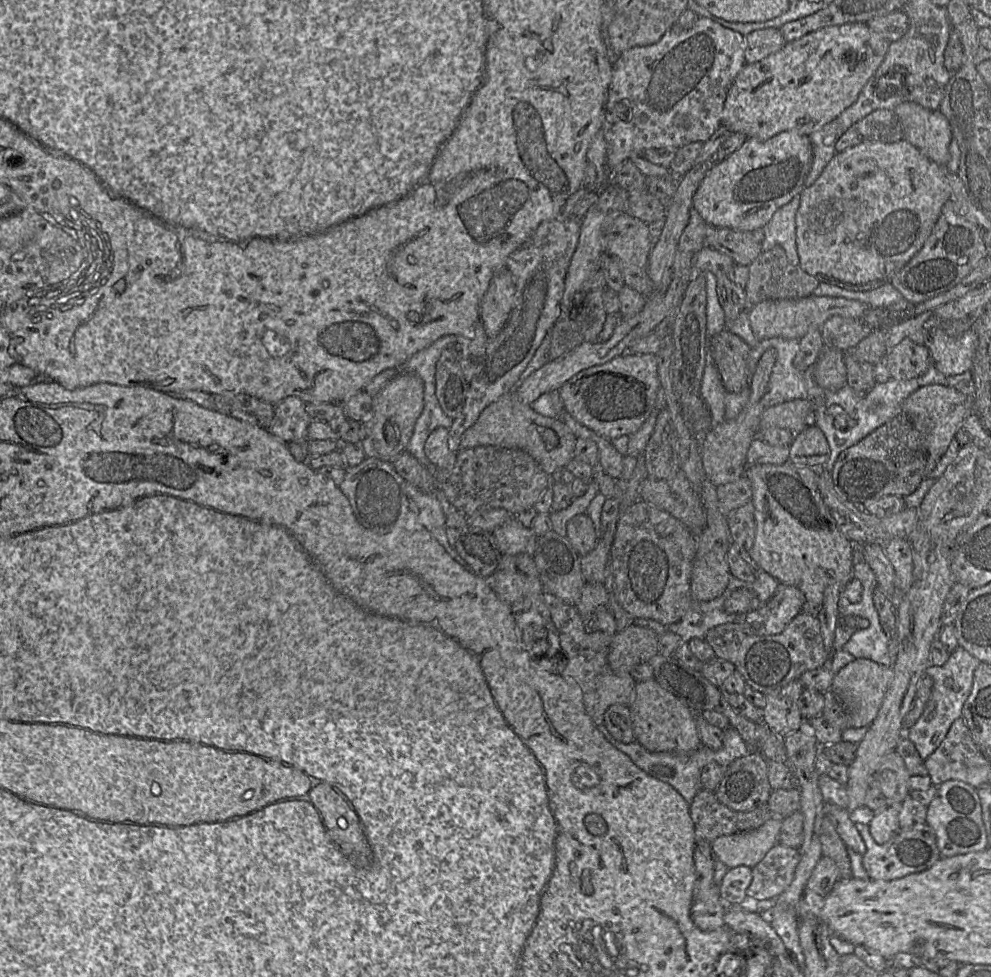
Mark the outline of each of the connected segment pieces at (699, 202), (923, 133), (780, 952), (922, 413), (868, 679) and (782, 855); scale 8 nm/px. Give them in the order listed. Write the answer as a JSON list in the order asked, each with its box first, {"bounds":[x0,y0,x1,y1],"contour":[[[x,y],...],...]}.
[{"bounds":[693,131,813,231],"contour":[[[784,131],[768,140],[748,137],[743,145],[721,161],[714,162],[693,196],[693,206],[709,226],[736,231],[760,231],[774,213],[799,196],[813,161],[813,146],[807,135]]]},{"bounds":[893,102,952,166],"contour":[[[905,102],[893,110],[904,133],[904,139],[929,160],[946,166],[951,155],[952,132],[946,117],[914,102]]]},{"bounds":[723,904,794,959],"contour":[[[728,904],[723,921],[724,926],[735,932],[750,934],[768,942],[779,959],[794,959],[774,928],[759,913],[748,912],[740,905]]]},{"bounds":[902,385,974,477],"contour":[[[948,385],[924,386],[902,403],[902,414],[907,416],[917,430],[923,435],[928,450],[928,462],[925,469],[925,477],[936,468],[941,457],[946,453],[951,441],[963,421],[974,412],[973,400]]]},{"bounds":[831,658,893,727],"contour":[[[855,658],[834,674],[831,690],[844,707],[850,727],[868,727],[876,718],[893,677],[891,666]]]},{"bounds":[747,844,800,900],"contour":[[[777,844],[752,868],[747,897],[766,900],[779,896],[792,882],[800,861],[798,849]]]}]

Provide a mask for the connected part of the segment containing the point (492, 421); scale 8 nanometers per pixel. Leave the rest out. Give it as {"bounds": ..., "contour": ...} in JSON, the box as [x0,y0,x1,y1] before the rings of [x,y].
{"bounds":[461,390,577,474],"contour":[[[516,390],[509,391],[490,403],[478,419],[461,436],[461,448],[482,445],[515,447],[531,455],[548,474],[565,467],[573,459],[577,437],[558,417],[548,417],[536,412],[528,403],[522,402]]]}

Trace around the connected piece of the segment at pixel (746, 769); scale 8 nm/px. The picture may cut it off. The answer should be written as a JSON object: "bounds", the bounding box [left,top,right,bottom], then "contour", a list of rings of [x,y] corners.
{"bounds":[713,752,772,812],"contour":[[[752,752],[727,766],[713,793],[728,808],[747,812],[766,805],[772,791],[768,761],[761,754]]]}

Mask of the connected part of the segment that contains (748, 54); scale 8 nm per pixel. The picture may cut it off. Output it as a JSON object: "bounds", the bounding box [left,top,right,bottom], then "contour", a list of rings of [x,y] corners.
{"bounds":[745,28,785,64],"contour":[[[765,28],[753,31],[745,36],[745,62],[753,64],[779,51],[785,44],[781,31],[777,28]]]}

